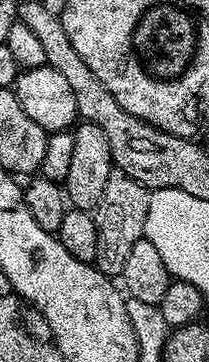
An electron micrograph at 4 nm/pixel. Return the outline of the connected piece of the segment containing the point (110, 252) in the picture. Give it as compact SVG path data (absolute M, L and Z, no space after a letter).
M114 169L104 186L103 197L92 210L96 222L97 250L94 266L101 273L111 278L119 277L124 268L129 251L144 234L144 222L147 220L149 189L136 182L130 175Z

